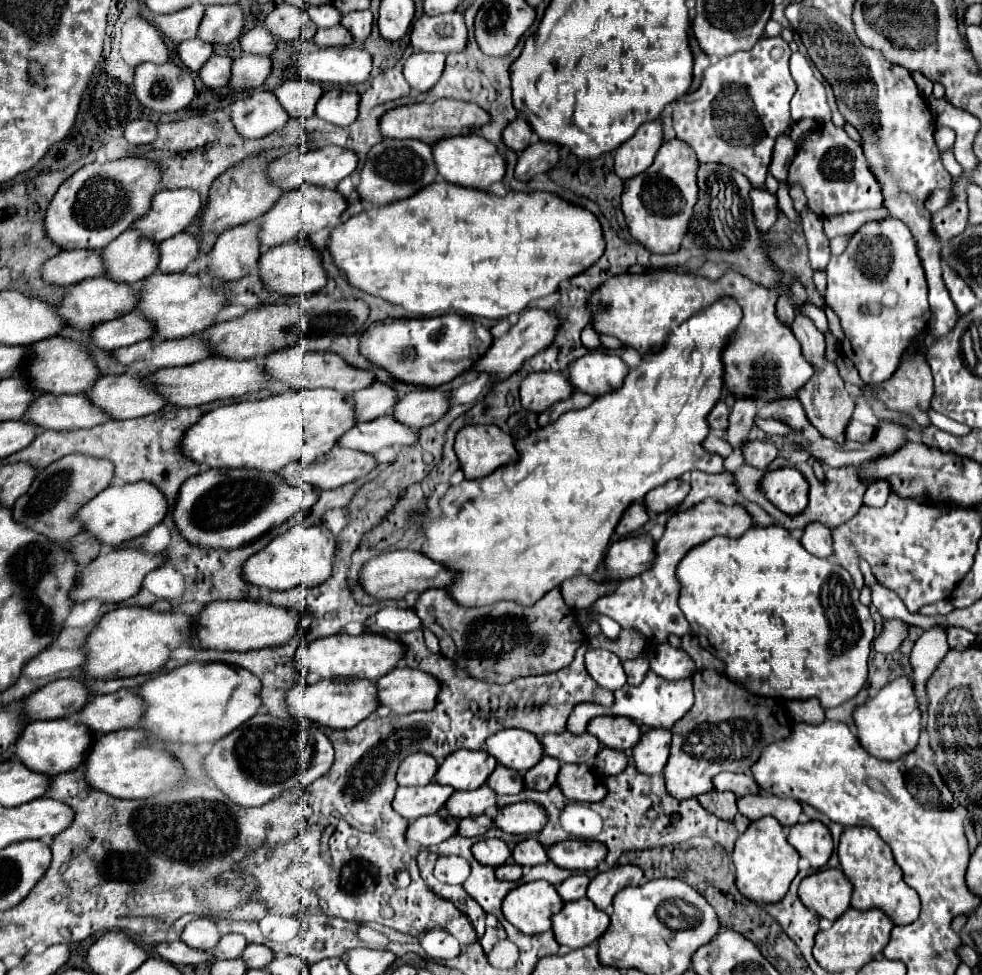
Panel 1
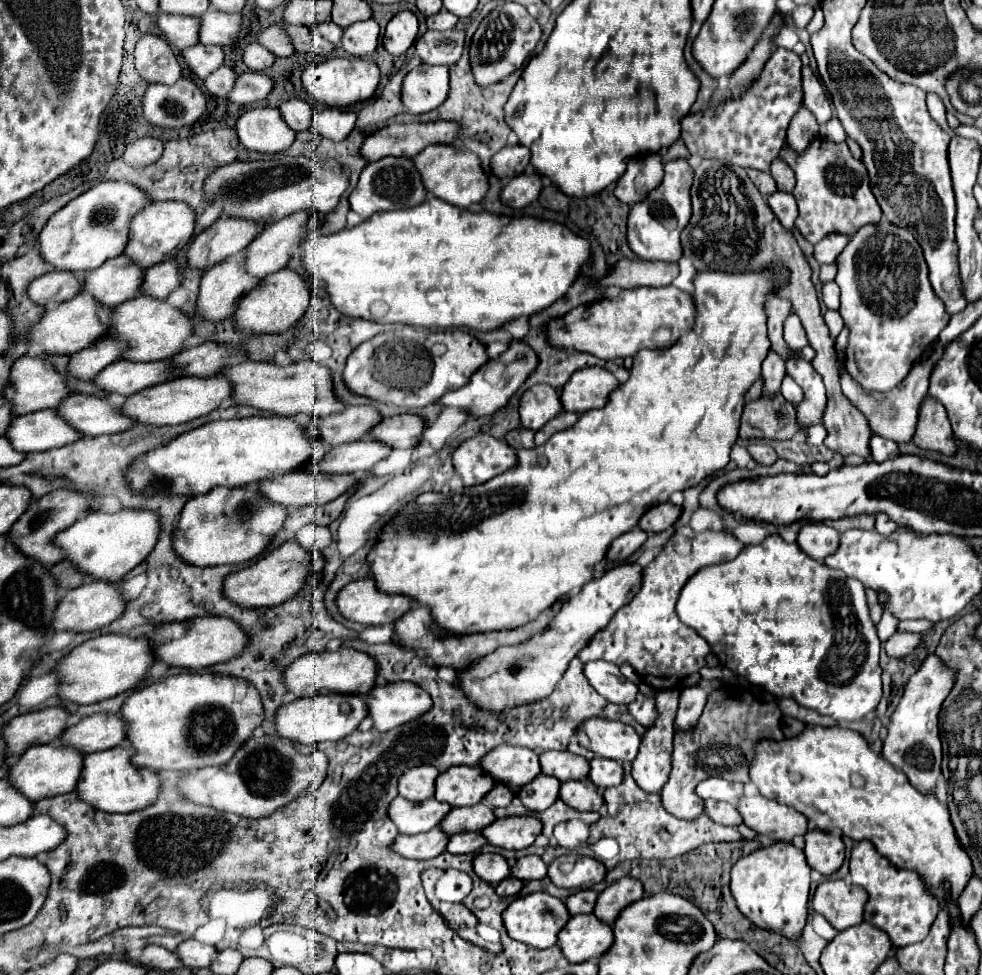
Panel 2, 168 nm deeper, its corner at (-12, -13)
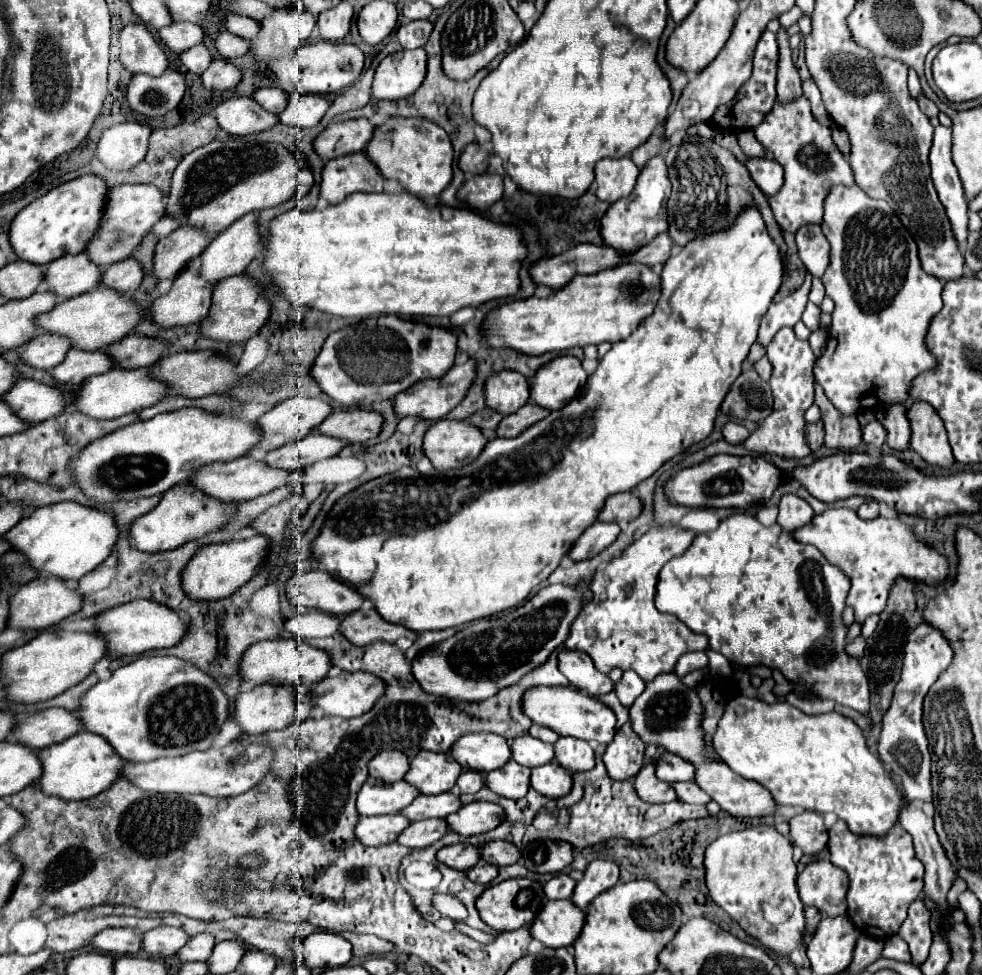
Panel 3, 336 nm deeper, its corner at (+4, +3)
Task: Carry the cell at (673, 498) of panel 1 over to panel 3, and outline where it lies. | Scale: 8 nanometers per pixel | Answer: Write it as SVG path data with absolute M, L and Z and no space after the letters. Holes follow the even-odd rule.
M622 492L616 496L610 496L604 504L604 510L600 512L598 520L602 522L616 522L620 526L626 526L630 520L638 518L642 512L642 502L632 492Z

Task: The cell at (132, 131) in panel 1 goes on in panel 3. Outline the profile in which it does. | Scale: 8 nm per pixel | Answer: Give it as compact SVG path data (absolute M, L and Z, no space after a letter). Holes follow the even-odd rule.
M114 124L98 142L98 158L112 170L130 170L146 156L148 136L150 128L146 124Z

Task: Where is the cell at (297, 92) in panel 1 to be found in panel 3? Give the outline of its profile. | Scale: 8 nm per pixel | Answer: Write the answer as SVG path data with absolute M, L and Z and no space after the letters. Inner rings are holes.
M260 88L254 92L254 100L268 112L280 114L284 104L288 104L288 94L280 88Z

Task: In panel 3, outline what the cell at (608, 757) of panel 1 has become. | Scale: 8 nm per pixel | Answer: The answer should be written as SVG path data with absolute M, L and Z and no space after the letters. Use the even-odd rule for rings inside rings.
M572 736L560 738L554 744L554 750L556 750L556 760L570 772L592 770L596 766L594 750L584 740L572 740Z

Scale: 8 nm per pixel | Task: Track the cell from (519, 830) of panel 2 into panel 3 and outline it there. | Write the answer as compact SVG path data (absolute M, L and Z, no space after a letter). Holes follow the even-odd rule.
M472 802L448 816L450 828L460 836L474 836L494 830L502 824L504 810L492 802Z

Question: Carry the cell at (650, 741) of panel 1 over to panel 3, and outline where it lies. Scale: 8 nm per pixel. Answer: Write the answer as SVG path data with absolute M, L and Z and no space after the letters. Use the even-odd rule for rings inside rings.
M626 722L614 736L612 744L608 744L604 752L604 764L614 780L630 780L644 766L646 744L632 732L632 724Z

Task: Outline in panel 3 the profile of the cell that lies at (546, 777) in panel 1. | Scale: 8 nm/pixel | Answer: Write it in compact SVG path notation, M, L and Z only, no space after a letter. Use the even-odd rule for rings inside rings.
M510 760L504 768L486 774L486 786L504 798L520 800L530 790L530 768L520 768L520 764Z

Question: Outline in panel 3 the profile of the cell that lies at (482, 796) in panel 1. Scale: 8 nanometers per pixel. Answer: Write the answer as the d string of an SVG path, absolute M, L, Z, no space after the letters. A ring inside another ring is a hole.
M444 792L438 796L422 794L408 808L404 808L402 814L408 816L408 820L416 822L416 820L426 820L426 818L446 818L460 808L462 808L462 800L460 800L460 796L456 796L452 792Z

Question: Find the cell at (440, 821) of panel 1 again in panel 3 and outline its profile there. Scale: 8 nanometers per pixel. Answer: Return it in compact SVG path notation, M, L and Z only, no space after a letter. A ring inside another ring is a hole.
M388 814L388 816L362 816L356 826L356 838L366 846L382 846L390 844L408 828L410 820L404 814Z

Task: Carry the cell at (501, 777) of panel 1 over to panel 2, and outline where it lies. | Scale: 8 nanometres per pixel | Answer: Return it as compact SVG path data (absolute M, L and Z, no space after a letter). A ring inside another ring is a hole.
M496 784L496 786L484 796L484 800L486 800L488 804L492 804L494 808L498 808L498 806L508 806L508 804L514 800L514 796L512 796L512 790L510 790L508 786Z

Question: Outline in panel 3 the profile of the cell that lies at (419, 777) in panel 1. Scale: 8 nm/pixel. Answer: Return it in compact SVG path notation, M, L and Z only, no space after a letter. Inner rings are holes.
M384 750L368 762L370 776L384 782L404 780L404 772L408 772L408 766L410 766L410 760L400 750Z

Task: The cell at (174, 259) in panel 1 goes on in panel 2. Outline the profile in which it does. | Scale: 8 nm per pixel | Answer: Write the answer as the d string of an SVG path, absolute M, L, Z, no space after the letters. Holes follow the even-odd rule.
M160 262L160 264L154 264L152 268L144 270L140 294L152 296L158 300L166 300L168 294L180 286L180 282L182 282L182 274L180 274L178 266L172 262ZM142 290L148 290L148 294ZM152 290L154 290L154 294L150 294Z

